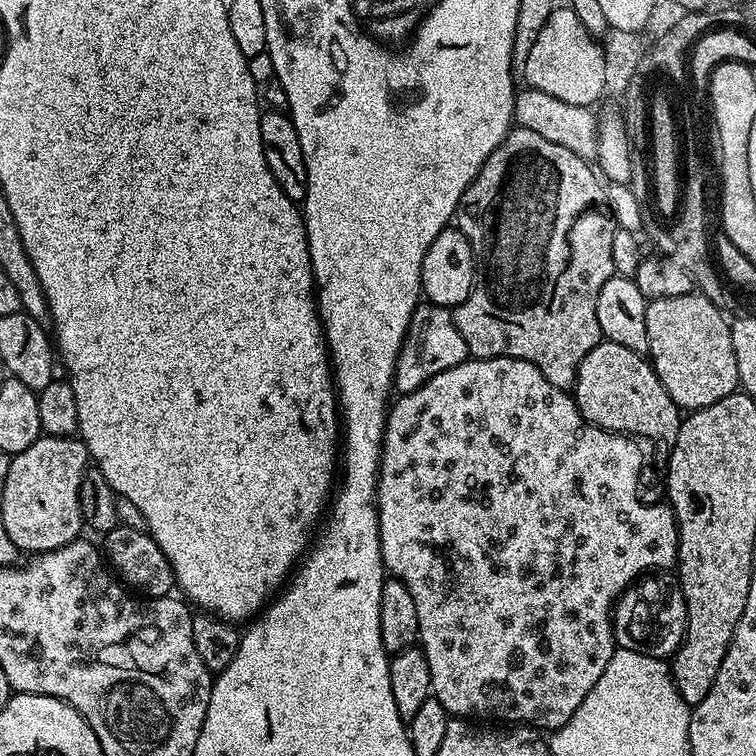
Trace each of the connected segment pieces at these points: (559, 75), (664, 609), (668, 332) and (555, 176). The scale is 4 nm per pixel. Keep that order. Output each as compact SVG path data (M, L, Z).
M556 6L531 47L522 80L527 87L550 94L571 106L592 108L595 100L605 95L605 67L601 41L578 22L578 14L574 14L570 6Z
M664 570L645 574L616 601L612 627L619 647L661 658L676 655L688 629L688 611L679 579L675 575L668 575L672 574Z
M695 291L682 294L678 298L658 298L649 300L646 306L646 342L647 359L652 369L658 374L662 386L670 394L670 398L681 410L705 408L737 391L740 375L738 374L738 358L734 356L732 341L732 325L729 317L710 298Z
M513 127L508 137L502 141L486 158L482 170L470 182L470 186L462 194L460 204L456 208L454 217L455 227L460 229L460 233L468 239L472 247L472 256L476 259L476 279L472 285L472 292L465 300L451 309L454 322L458 326L458 334L462 334L462 342L466 342L469 357L477 360L489 360L495 356L509 356L518 358L522 362L530 362L544 377L554 386L568 390L575 385L578 366L594 346L598 346L602 339L600 327L598 326L598 292L602 286L614 274L614 258L612 257L612 247L614 246L614 234L617 230L615 219L606 211L605 185L601 177L594 171L593 165L589 161L582 159L573 150L566 149L565 146L550 142L547 138L542 138L533 130Z

